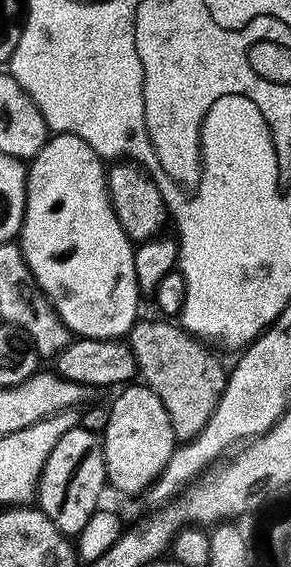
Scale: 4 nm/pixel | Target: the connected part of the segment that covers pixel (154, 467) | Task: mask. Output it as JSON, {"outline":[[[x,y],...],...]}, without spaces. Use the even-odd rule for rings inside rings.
{"outline":[[[145,384],[127,385],[119,389],[110,406],[110,415],[106,418],[106,431],[101,431],[102,451],[106,465],[106,480],[111,487],[115,486],[122,494],[138,494],[149,490],[150,486],[164,472],[168,460],[172,456],[176,439],[172,432],[172,420],[168,420],[168,412],[164,412],[164,404],[160,404],[160,396],[152,392]]]}

